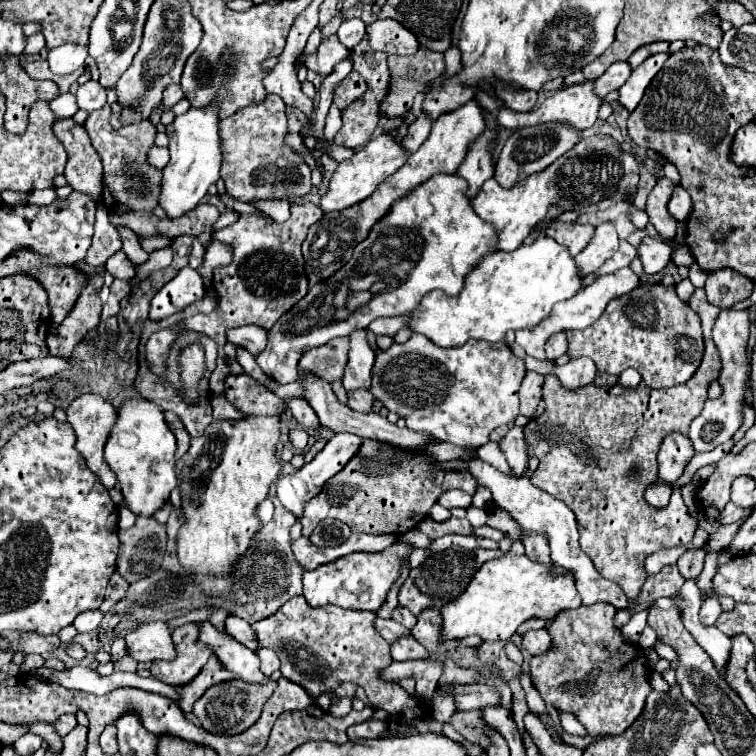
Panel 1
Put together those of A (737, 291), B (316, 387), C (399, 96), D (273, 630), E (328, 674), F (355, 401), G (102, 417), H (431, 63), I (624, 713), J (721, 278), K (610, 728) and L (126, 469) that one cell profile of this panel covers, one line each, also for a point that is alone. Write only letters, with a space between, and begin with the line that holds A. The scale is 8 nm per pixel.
A J
B
C H
D E
F
G
I K
L

